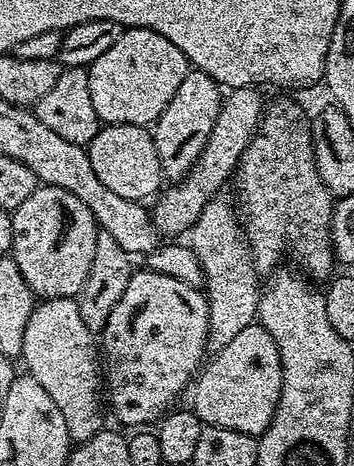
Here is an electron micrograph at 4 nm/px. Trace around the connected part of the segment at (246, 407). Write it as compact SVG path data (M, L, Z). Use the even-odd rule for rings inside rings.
M259 324L243 328L231 339L227 348L216 351L204 363L203 369L196 375L191 386L193 402L191 409L200 416L202 423L219 428L235 428L235 432L247 432L260 436L271 424L275 408L281 395L281 349L271 340L271 336Z

